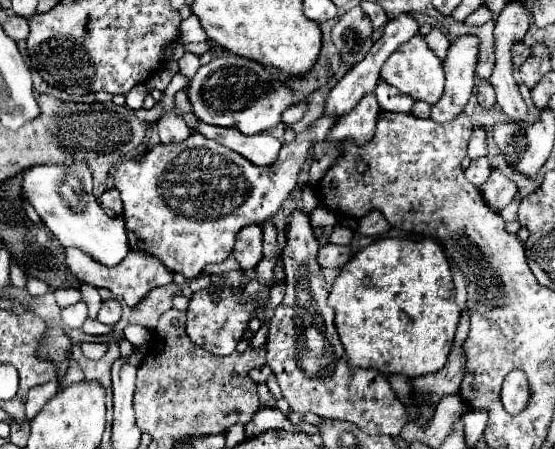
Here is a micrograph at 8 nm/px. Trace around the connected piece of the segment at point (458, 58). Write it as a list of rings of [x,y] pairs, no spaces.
[[[460,36],[452,42],[444,60],[446,86],[442,98],[432,106],[430,118],[438,124],[446,124],[464,112],[466,102],[476,86],[476,60],[478,60],[478,38]]]

